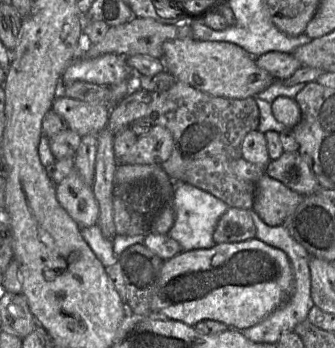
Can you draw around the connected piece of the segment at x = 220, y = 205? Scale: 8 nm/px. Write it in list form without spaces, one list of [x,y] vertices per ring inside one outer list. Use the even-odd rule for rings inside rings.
[[[175,182],[171,204],[175,222],[168,235],[181,245],[183,251],[211,248],[216,244],[213,240],[214,230],[220,217],[229,208],[224,201],[191,184]]]

